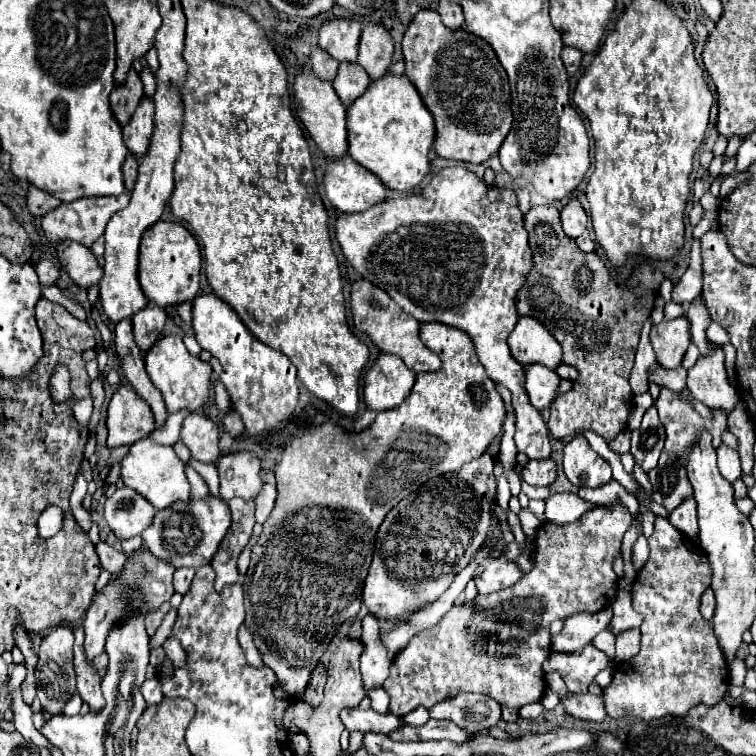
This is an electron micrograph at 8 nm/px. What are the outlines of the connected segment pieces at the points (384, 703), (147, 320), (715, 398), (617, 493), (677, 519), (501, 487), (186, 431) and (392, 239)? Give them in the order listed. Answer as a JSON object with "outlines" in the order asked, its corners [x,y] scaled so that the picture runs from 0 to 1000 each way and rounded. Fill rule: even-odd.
{"outlines":[[[[505,909],[489,911],[487,922],[492,927],[492,938],[497,938],[497,940],[513,940],[513,917]]],[[[196,403],[180,417],[175,417],[172,425],[175,425],[175,438],[177,438],[177,451],[183,454],[188,464],[196,464],[196,459],[201,459],[201,454],[212,446],[217,435],[220,411],[206,403]]],[[[947,456],[937,472],[926,472],[915,488],[910,488],[907,515],[923,530],[929,530],[939,541],[966,544],[974,530],[976,520],[960,501],[958,485],[958,467]]],[[[812,634],[799,639],[796,644],[788,644],[788,647],[778,647],[778,644],[770,644],[765,649],[765,655],[775,663],[783,663],[788,668],[804,668],[804,665],[825,665],[825,671],[833,676],[833,679],[844,679],[844,663],[839,660],[836,652],[831,652],[820,639],[815,639]]],[[[907,657],[889,679],[886,679],[886,692],[902,702],[910,710],[923,708],[923,687],[921,687],[921,665],[915,657]]],[[[664,627],[659,631],[659,655],[656,655],[656,665],[664,671],[664,673],[672,673],[672,664],[675,661],[675,647],[669,628]]],[[[251,546],[241,557],[238,583],[251,594],[254,604],[267,612],[283,612],[291,604],[288,562],[270,549]]],[[[614,218],[590,221],[579,231],[571,234],[571,239],[550,258],[537,261],[513,261],[508,269],[497,269],[495,274],[487,274],[476,282],[458,282],[447,284],[442,298],[444,316],[450,321],[450,329],[458,340],[458,345],[487,372],[497,374],[503,382],[508,382],[540,417],[553,422],[556,427],[563,425],[579,425],[587,430],[598,430],[614,440],[627,454],[627,464],[643,488],[646,499],[656,507],[664,507],[677,520],[677,538],[683,544],[683,591],[698,607],[728,607],[730,591],[725,578],[725,565],[717,557],[712,541],[706,541],[698,533],[698,522],[693,522],[693,488],[688,480],[677,478],[677,470],[672,464],[669,446],[680,435],[685,425],[685,411],[680,403],[683,385],[693,377],[693,369],[698,366],[698,356],[704,356],[704,335],[698,327],[698,311],[693,306],[690,282],[683,274],[683,258],[677,253],[661,253],[659,247],[643,247],[635,234],[630,234],[622,224]],[[548,303],[563,306],[571,313],[563,319],[556,308],[548,308]],[[532,345],[545,348],[545,358],[561,361],[561,366],[550,374],[542,374],[537,358],[532,356]]]]}

